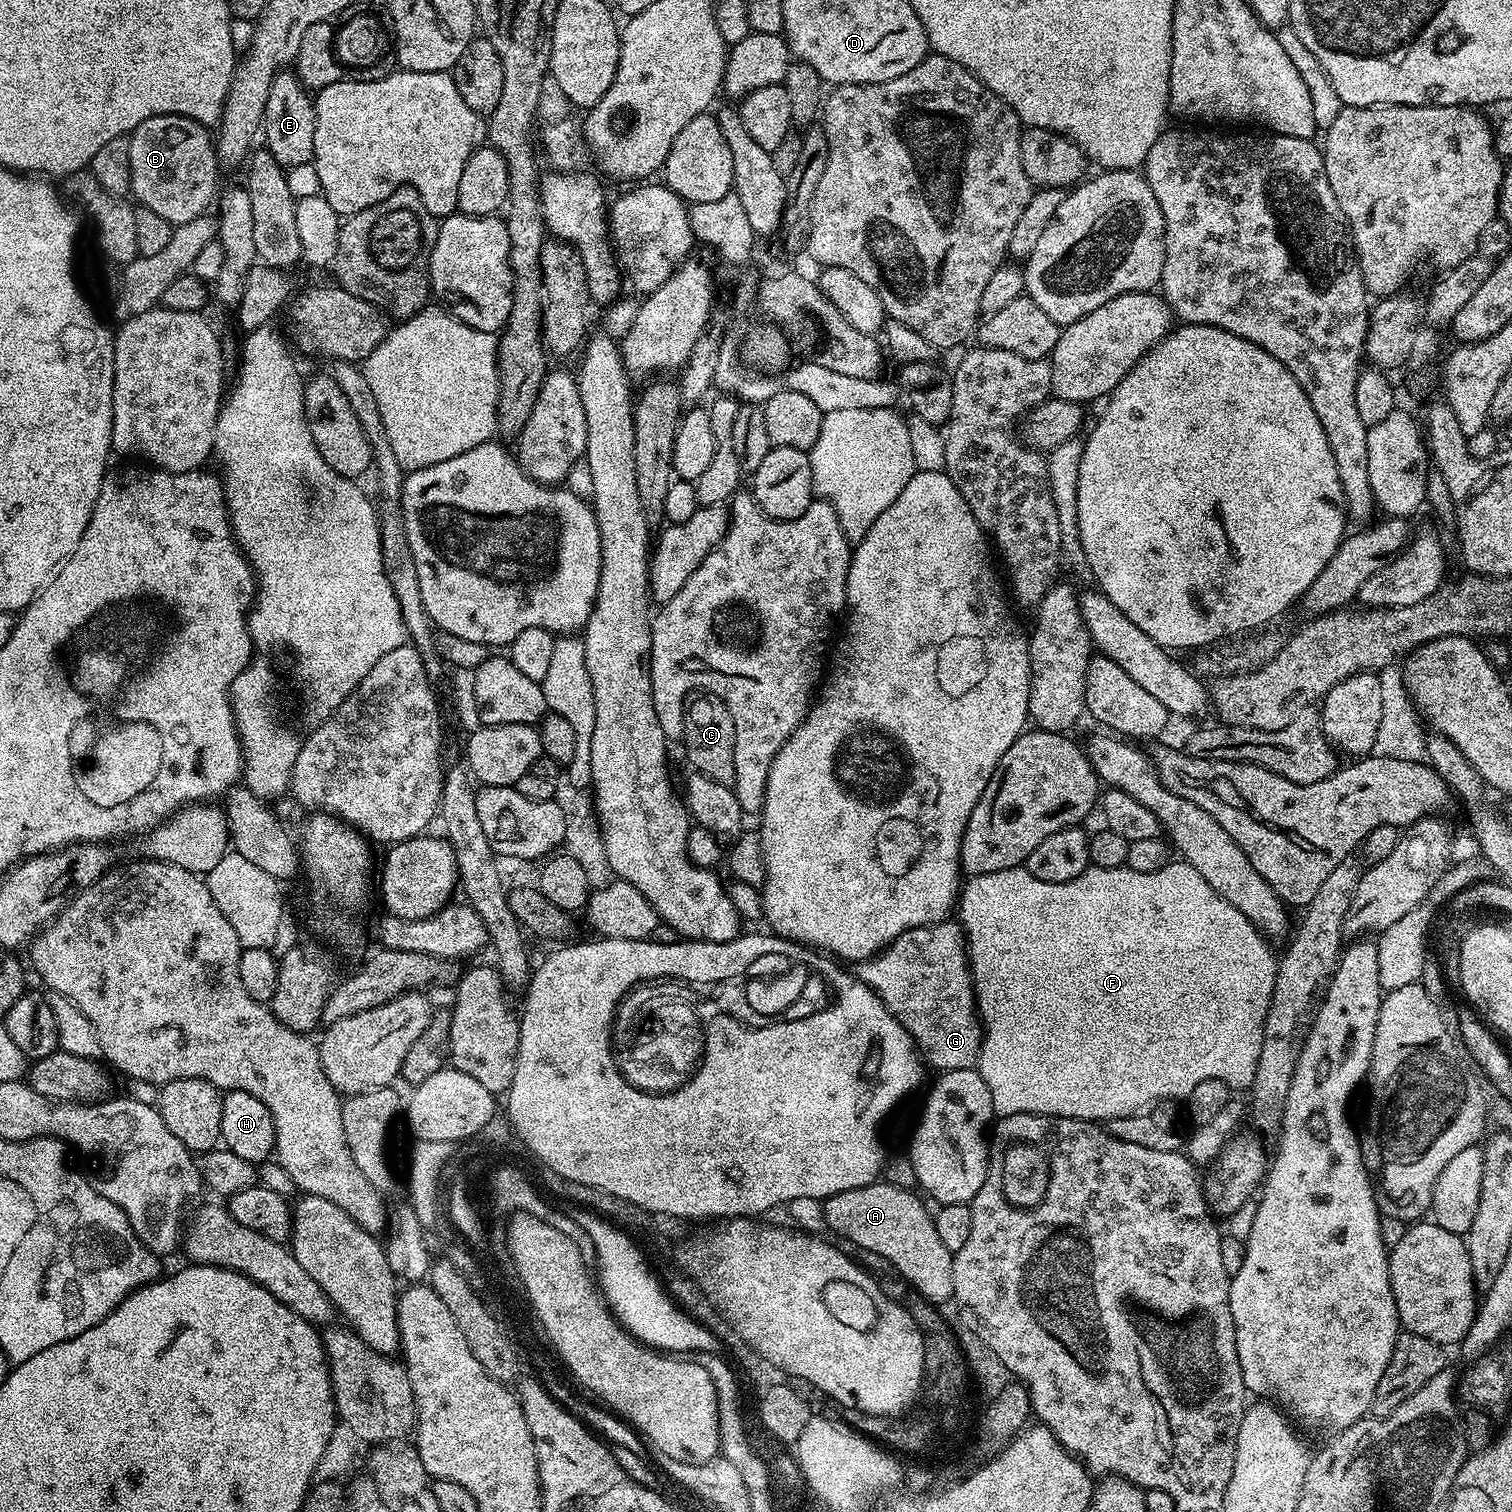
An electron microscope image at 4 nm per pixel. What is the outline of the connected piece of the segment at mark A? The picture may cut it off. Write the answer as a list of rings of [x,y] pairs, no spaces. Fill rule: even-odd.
[[[883,1182],[858,1186],[828,1197],[823,1201],[827,1231],[837,1232],[844,1240],[873,1252],[907,1280],[920,1296],[932,1304],[944,1306],[953,1299],[953,1253],[942,1246],[934,1230],[932,1212],[916,1197],[915,1191],[898,1190]]]

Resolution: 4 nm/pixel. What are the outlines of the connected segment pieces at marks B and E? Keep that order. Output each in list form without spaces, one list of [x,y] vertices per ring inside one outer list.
[[[151,116],[130,133],[128,145],[131,195],[137,196],[143,207],[154,210],[158,218],[166,218],[168,224],[175,226],[205,215],[211,204],[213,207],[218,161],[213,137],[205,125],[194,122],[189,116]]]
[[[281,70],[274,78],[272,89],[266,98],[266,110],[264,111],[264,122],[262,125],[263,143],[266,145],[269,154],[275,156],[276,163],[285,170],[291,170],[312,163],[314,154],[314,122],[316,121],[316,105],[309,89],[296,76],[295,71]]]

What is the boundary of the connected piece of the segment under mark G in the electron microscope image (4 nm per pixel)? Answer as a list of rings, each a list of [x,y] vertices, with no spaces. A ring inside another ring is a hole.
[[[955,919],[941,920],[939,924],[927,924],[902,933],[883,952],[876,953],[869,960],[859,961],[854,975],[876,991],[889,1014],[907,1030],[927,1067],[929,1064],[943,1073],[970,1068],[979,1061],[984,1029],[976,1010],[976,992],[972,988],[972,969],[968,966],[964,929]]]

